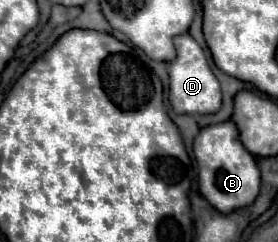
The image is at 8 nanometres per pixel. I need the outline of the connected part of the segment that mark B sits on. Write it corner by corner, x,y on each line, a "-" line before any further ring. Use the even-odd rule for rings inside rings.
233,121
203,127
193,141
193,153
199,163
199,191
215,209
229,213
247,207
257,199
261,183
257,159
243,147
237,125

